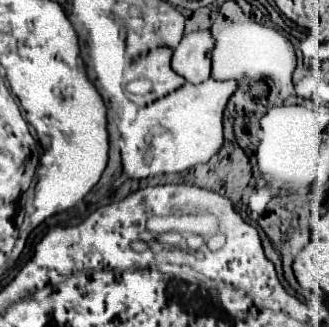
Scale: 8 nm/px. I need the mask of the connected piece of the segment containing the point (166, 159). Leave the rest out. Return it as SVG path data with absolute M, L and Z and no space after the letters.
M208 77L198 85L184 83L162 99L138 109L134 121L124 131L122 165L126 175L132 179L146 179L152 175L178 173L206 163L222 147L224 109L236 89L238 81L234 79L216 81Z

